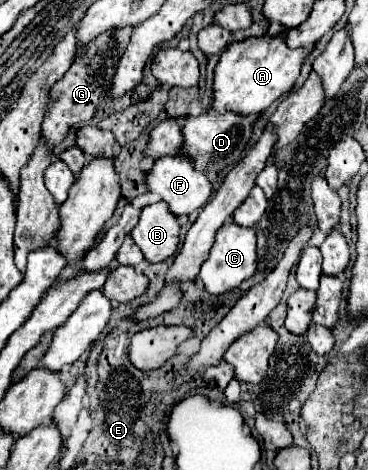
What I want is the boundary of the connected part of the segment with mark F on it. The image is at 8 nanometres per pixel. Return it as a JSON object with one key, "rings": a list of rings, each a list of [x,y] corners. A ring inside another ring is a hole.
{"rings":[[[166,156],[166,158],[156,160],[154,166],[146,172],[144,184],[150,192],[156,192],[170,206],[174,216],[188,216],[200,210],[212,194],[212,184],[208,182],[206,174],[194,170],[192,160],[186,156]]]}

